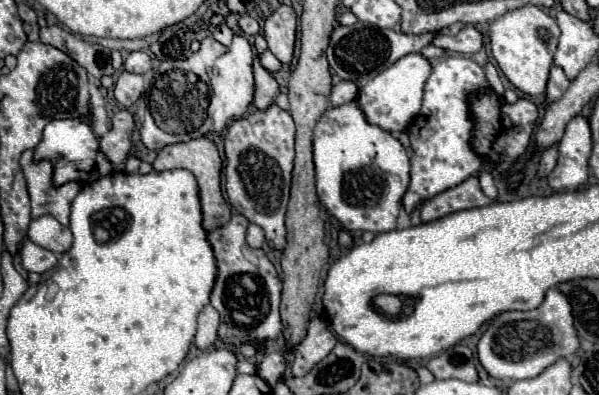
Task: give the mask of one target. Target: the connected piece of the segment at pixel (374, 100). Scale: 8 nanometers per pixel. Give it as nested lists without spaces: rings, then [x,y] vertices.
[[[406,54],[390,68],[380,72],[374,80],[360,88],[360,108],[370,124],[376,124],[388,132],[400,132],[414,124],[416,116],[420,114],[420,104],[424,96],[424,84],[432,74],[432,64],[422,54]]]

